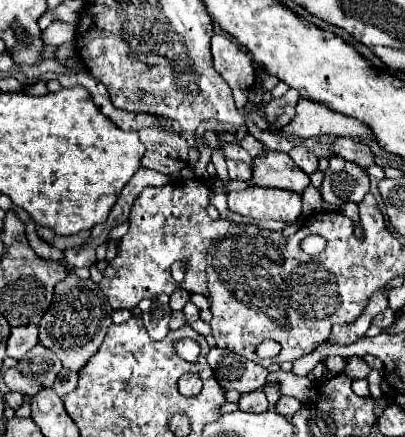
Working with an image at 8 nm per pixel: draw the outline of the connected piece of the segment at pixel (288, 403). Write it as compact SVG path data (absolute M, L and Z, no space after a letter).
M281 396L279 402L277 402L277 406L275 406L275 410L277 410L279 414L283 414L283 416L293 416L301 406L303 406L303 404L301 404L297 398Z

